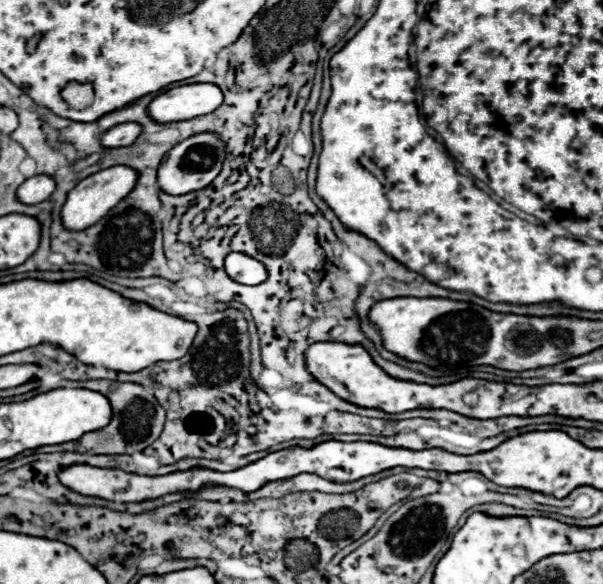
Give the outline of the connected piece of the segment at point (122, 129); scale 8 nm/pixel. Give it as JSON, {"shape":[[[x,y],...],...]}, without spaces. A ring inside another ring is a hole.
{"shape":[[[134,121],[120,123],[120,125],[108,129],[102,135],[102,145],[104,147],[124,147],[124,145],[132,145],[140,133],[142,133],[142,125],[140,123],[134,123]]]}

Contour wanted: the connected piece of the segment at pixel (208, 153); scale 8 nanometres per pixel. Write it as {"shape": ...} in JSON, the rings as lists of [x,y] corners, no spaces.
{"shape":[[[196,133],[178,145],[174,145],[168,155],[162,159],[158,169],[158,185],[162,191],[170,195],[184,195],[190,191],[198,191],[204,185],[210,185],[214,177],[220,173],[222,163],[226,159],[226,143],[216,133]]]}

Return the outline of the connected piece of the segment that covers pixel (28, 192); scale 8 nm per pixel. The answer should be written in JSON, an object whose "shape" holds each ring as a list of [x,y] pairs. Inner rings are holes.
{"shape":[[[34,175],[28,177],[20,187],[18,187],[18,199],[22,203],[40,203],[44,199],[48,199],[56,189],[56,183],[52,181],[50,175]]]}

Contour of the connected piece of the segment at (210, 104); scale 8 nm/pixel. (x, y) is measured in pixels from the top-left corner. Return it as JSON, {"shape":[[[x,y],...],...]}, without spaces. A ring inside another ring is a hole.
{"shape":[[[192,83],[168,89],[154,97],[148,105],[148,113],[158,123],[184,121],[212,113],[222,105],[222,91],[214,83]]]}

